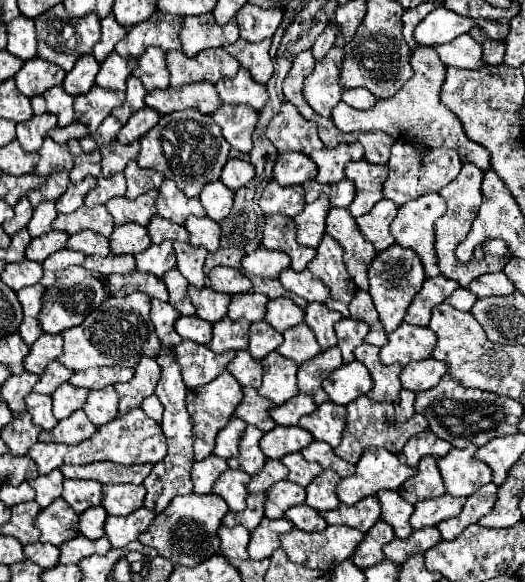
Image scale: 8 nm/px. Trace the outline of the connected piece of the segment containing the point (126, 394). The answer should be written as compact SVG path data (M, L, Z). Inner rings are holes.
M141 359L135 367L135 375L127 383L117 383L115 391L119 395L119 413L139 407L145 397L153 395L155 385L161 377L161 367L155 359Z

